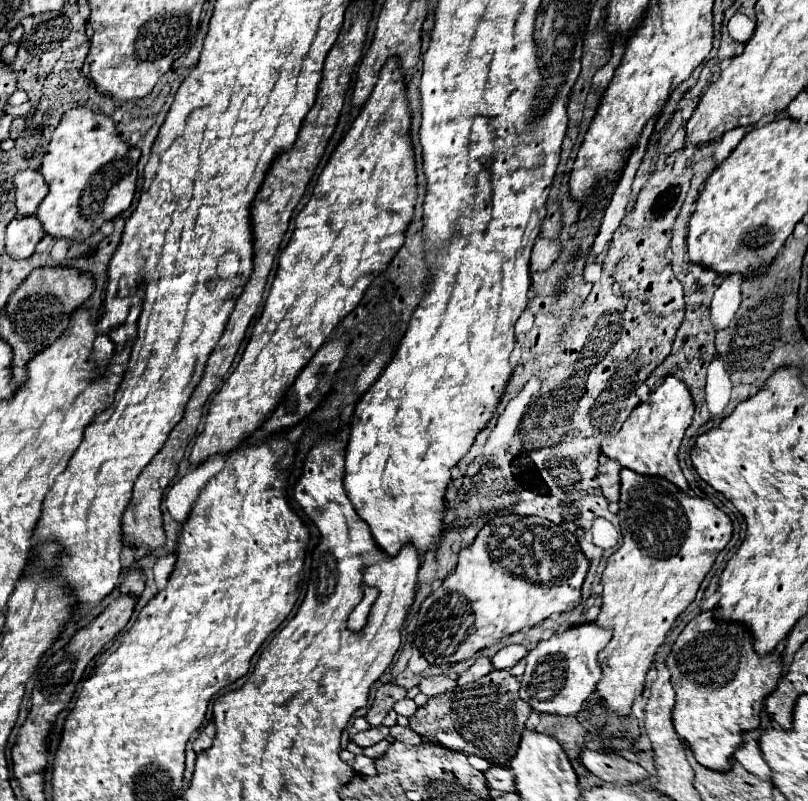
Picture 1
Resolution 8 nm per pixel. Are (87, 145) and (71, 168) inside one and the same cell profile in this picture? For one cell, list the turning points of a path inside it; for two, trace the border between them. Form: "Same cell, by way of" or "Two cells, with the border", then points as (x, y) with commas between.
Same cell, by way of (70, 165)

